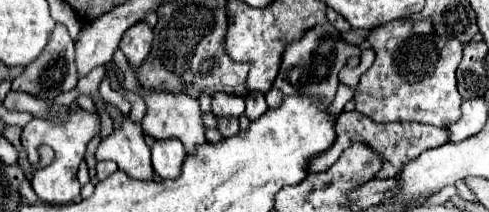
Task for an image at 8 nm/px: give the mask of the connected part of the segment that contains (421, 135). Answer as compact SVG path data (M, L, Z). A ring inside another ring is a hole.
M356 110L342 112L338 122L336 122L336 140L334 140L334 144L326 152L314 156L308 162L306 170L308 172L324 172L324 170L328 170L338 160L342 150L346 150L354 142L362 142L362 144L370 146L382 158L382 168L376 174L376 178L394 178L398 174L398 170L402 170L402 166L406 166L410 160L420 156L424 150L442 146L446 142L446 128L434 128L434 126L426 126L426 124L418 124L418 122L378 124L378 122L370 120L368 116L362 116Z

